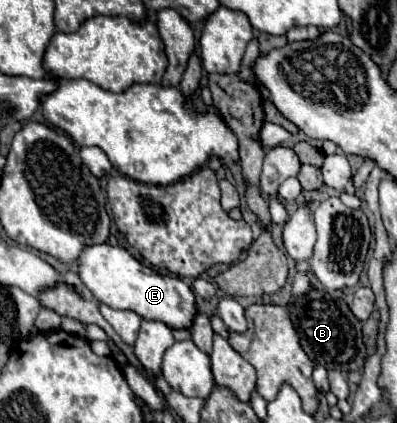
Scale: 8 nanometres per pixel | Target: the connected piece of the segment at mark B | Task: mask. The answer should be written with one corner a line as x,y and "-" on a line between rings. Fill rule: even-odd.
309,289
289,305
289,319
299,335
303,351
313,363
343,373
359,371
363,367
367,353
361,335
361,321
349,311
345,301
331,297
321,289

